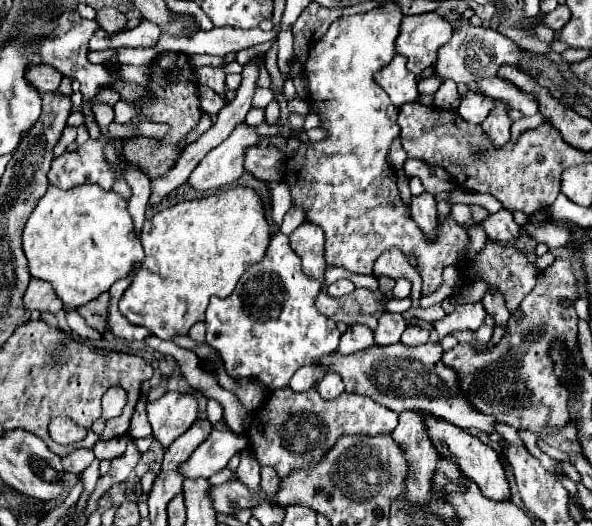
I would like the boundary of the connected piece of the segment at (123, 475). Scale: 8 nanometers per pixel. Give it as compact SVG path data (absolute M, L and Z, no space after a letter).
M129 442L125 454L119 456L119 458L115 458L115 460L111 462L109 472L97 480L97 486L95 486L95 490L91 492L91 496L89 496L89 508L97 510L99 498L101 498L111 486L115 486L115 484L119 484L119 482L125 482L125 480L129 478L129 474L133 472L133 468L137 466L139 460L141 460L141 452L137 450L137 446L135 446L133 442Z

